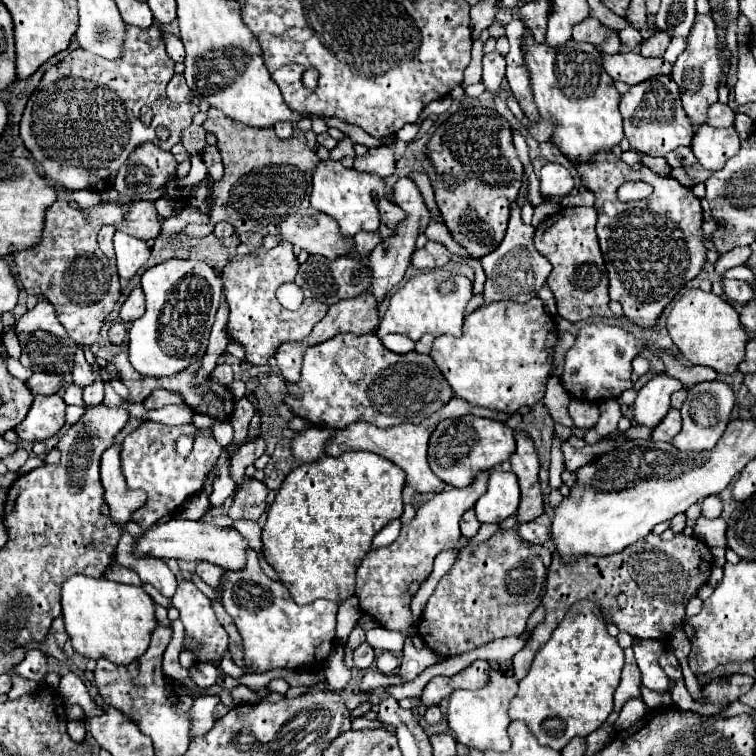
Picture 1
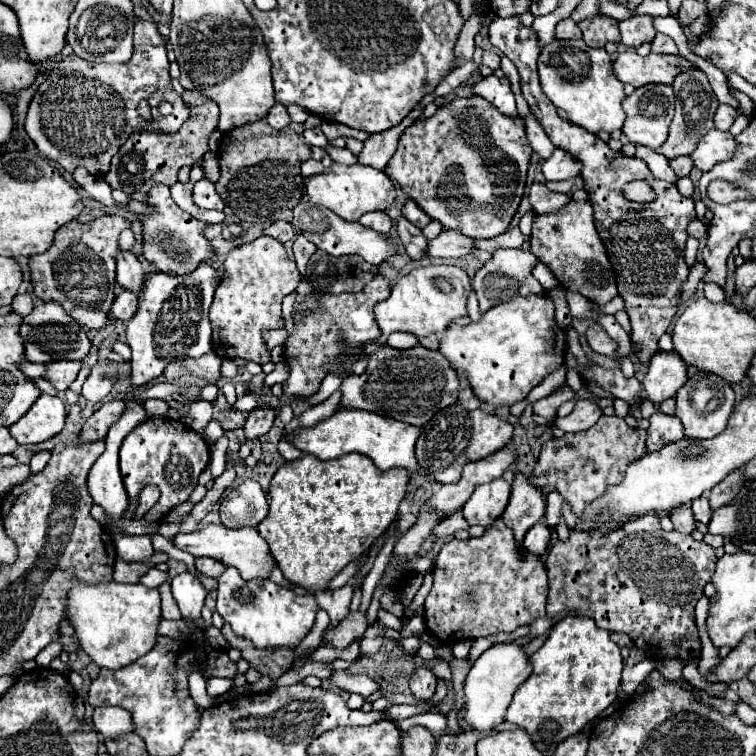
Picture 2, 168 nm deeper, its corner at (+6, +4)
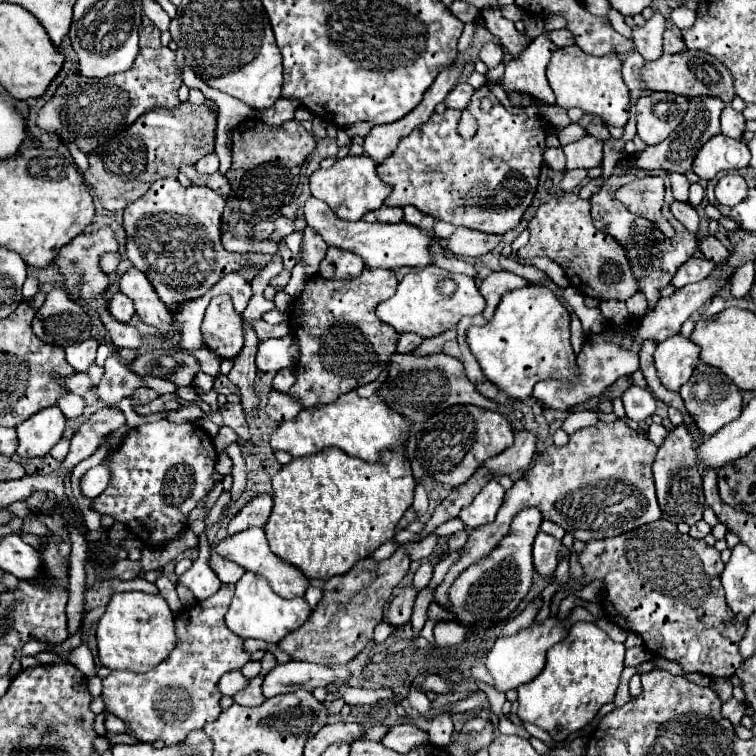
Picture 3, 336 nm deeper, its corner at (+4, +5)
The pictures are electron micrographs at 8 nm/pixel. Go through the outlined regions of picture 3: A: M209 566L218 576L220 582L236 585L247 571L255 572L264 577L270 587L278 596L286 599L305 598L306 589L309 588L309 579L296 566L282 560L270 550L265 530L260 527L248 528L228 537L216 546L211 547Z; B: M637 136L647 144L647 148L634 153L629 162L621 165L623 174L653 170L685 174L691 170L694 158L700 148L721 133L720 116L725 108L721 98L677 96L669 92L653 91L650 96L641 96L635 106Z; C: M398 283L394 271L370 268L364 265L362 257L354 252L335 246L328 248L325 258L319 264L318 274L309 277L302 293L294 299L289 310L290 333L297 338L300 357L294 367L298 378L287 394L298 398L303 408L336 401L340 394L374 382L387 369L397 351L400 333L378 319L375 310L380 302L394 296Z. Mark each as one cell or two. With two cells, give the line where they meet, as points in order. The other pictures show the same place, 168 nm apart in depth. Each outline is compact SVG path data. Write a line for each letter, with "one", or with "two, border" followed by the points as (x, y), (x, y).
A: two, border (213, 553), (215, 552), (236, 561), (247, 570)
B: two, border (688, 97), (688, 108), (683, 120), (658, 144), (647, 146)
C: two, border (364, 265), (357, 276), (349, 279), (325, 279), (317, 274)

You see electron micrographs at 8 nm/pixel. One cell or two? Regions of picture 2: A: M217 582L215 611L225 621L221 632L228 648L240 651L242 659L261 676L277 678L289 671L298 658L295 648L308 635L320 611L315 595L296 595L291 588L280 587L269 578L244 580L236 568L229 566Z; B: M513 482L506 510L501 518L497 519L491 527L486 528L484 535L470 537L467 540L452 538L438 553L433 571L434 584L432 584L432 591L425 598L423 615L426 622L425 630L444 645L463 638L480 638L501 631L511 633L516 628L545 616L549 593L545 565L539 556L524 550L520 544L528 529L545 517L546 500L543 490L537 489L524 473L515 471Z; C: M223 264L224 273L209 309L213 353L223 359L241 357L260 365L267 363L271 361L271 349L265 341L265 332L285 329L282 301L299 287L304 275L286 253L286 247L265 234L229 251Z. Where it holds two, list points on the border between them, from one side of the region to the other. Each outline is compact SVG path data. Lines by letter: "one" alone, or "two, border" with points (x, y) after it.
A: two, border (225, 622), (230, 625), (230, 628), (239, 637), (245, 638), (258, 649), (294, 650)
B: two, border (501, 518), (511, 530), (519, 545)
C: one

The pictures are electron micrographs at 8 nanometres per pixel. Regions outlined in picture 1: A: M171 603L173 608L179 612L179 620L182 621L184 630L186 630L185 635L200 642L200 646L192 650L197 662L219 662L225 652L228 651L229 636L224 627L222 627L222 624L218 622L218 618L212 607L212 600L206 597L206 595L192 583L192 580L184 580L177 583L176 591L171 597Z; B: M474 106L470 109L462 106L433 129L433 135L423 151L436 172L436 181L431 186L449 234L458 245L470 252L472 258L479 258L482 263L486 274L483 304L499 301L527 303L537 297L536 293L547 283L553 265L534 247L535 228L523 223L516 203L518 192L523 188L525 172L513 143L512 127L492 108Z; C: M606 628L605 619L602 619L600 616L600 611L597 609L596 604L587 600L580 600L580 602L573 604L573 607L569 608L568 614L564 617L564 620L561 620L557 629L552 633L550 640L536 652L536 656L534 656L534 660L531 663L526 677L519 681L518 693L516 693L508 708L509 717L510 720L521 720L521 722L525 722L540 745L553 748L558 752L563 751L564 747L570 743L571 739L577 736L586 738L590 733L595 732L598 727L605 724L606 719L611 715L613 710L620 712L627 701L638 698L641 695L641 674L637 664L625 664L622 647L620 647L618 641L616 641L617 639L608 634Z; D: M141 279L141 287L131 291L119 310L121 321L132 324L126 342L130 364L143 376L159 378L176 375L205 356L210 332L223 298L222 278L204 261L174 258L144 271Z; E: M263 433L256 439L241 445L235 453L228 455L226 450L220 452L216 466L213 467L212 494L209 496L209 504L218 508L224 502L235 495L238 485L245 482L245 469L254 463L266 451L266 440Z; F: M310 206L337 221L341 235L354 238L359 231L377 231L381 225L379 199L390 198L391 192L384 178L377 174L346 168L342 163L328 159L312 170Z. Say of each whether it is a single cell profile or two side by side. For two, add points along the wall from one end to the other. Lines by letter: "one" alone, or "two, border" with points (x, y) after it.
A: one
B: two, border (515, 202), (509, 209), (507, 226), (501, 241), (490, 252), (479, 258)
C: two, border (625, 664), (622, 667), (620, 680), (612, 697), (614, 709)
D: two, border (141, 287), (145, 310), (131, 323)
E: two, border (231, 454), (228, 458), (228, 474), (238, 484)
F: one

